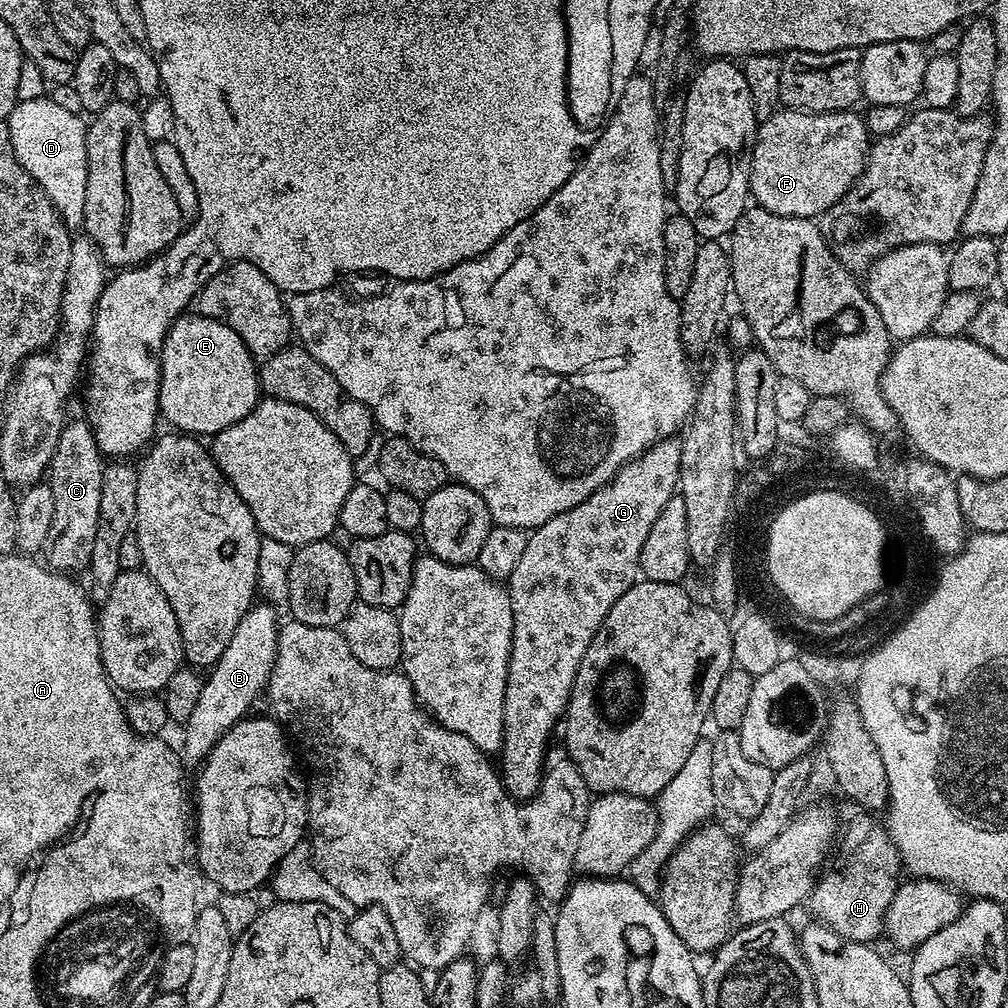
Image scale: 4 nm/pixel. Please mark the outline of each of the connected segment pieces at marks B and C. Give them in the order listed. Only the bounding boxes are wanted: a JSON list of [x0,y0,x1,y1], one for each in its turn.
[[182,602,280,770],[46,418,105,574]]

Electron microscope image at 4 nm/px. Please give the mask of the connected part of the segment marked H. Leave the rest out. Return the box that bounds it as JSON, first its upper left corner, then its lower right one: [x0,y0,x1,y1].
[806,802,902,944]

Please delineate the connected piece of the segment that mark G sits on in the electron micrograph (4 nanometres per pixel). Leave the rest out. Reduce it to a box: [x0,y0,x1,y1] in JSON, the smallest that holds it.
[498,438,682,802]

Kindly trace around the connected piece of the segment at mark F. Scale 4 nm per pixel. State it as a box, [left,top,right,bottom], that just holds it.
[748,110,870,218]

